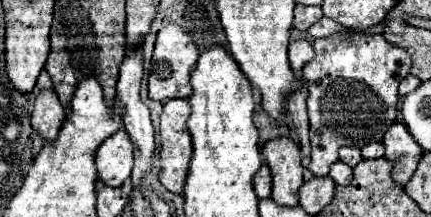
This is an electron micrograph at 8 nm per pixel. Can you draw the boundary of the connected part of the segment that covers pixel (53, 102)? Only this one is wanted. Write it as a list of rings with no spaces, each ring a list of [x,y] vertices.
[[[43,87],[37,93],[37,99],[33,105],[31,125],[43,135],[45,141],[53,141],[59,133],[59,127],[61,127],[65,115],[67,115],[67,111],[61,105],[57,93],[51,87]]]

